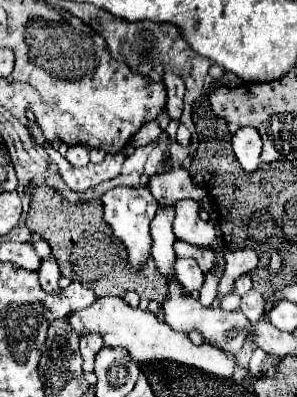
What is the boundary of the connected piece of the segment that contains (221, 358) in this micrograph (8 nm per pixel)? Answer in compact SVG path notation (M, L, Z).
M101 297L91 307L75 311L69 317L69 321L71 321L73 329L83 335L91 333L91 331L99 333L107 347L125 347L129 351L129 355L133 355L135 361L141 361L141 359L169 361L169 363L199 369L203 373L211 373L221 379L231 379L239 365L235 355L225 353L223 349L219 349L217 345L207 343L207 341L201 345L193 345L185 333L171 329L161 317L153 315L151 311L141 311L139 307L129 307L121 297Z

